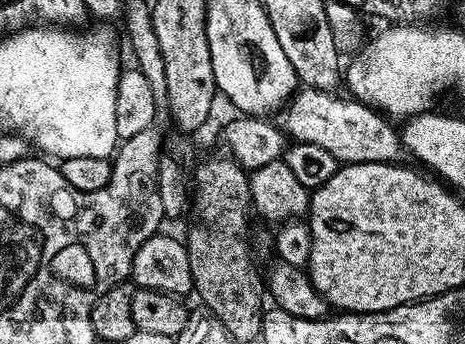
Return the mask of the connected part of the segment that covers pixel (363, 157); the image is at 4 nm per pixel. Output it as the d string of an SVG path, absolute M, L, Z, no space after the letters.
M303 88L296 91L282 111L278 113L278 116L280 116L277 116L277 123L292 141L321 146L322 149L329 150L329 154L333 154L333 158L337 158L340 165L390 164L398 161L399 155L404 155L405 149L399 138L399 133L395 126L393 128L389 124L391 122L386 115L370 108L368 104L362 104L360 100L354 98L341 100L338 96L328 92L318 92L315 88Z

